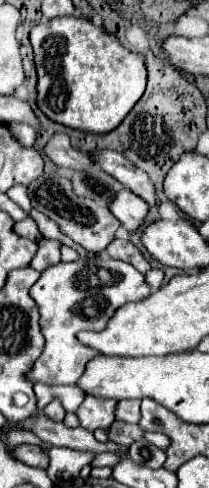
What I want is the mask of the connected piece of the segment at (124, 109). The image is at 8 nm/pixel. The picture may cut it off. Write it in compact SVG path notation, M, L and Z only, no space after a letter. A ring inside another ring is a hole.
M56 17L52 21L42 21L30 31L30 43L34 49L38 75L36 105L48 119L64 127L94 135L110 133L132 111L146 89L144 57L124 49L114 35L108 35L104 29L94 27L86 17Z

